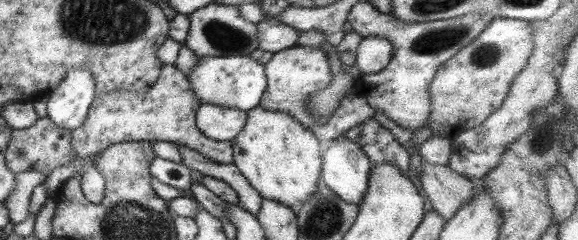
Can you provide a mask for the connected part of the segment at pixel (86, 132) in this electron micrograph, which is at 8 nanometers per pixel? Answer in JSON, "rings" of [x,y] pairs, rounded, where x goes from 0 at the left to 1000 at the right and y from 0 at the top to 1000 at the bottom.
{"rings":[[[282,271],[270,338],[247,388],[192,375],[163,413],[142,521],[123,546],[123,617],[135,658],[145,658],[199,596],[292,588],[349,642],[356,671],[398,688],[403,675],[400,588],[372,592],[353,571],[337,525],[337,471],[344,433],[324,321],[303,275]]]}

